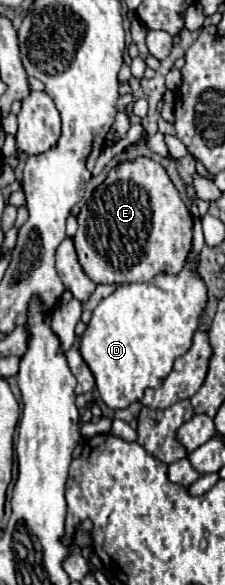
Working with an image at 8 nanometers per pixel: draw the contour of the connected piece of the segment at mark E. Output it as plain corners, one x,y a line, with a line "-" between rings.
139,157
133,163
117,165
103,181
103,185
95,189
93,197
81,207
77,221
79,221
79,229
77,229
77,235
73,237
75,251
83,271
97,285
99,283
107,283
107,285
147,283
161,271
179,273
191,249
193,217
187,211
185,203
181,201
173,183
169,181
165,169
147,157

